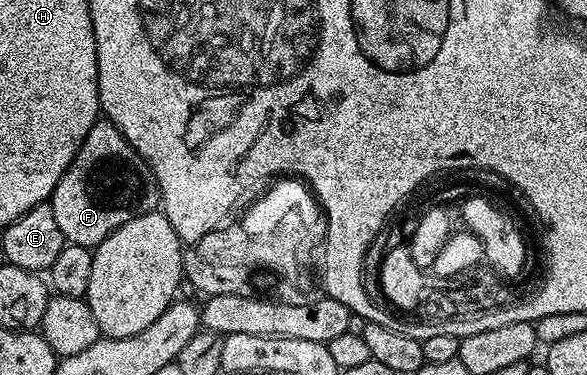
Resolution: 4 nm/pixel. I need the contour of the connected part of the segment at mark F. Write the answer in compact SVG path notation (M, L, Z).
M101 118L94 126L90 126L90 134L86 134L66 174L62 174L58 186L52 192L50 203L54 210L54 219L58 221L58 230L62 230L65 241L95 249L111 232L118 230L118 226L130 222L130 218L157 211L160 208L160 187L150 166L141 158L138 150L134 150L134 146L126 142L115 124L111 124L107 118Z

